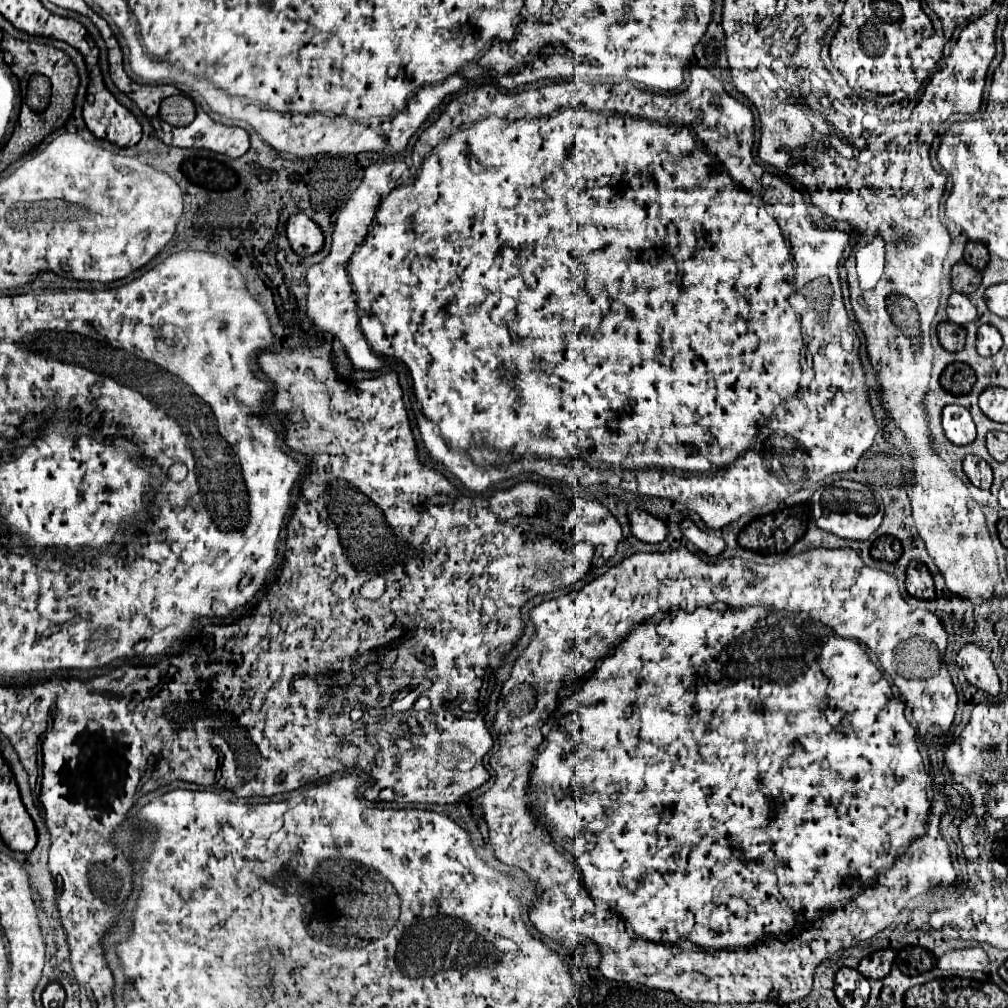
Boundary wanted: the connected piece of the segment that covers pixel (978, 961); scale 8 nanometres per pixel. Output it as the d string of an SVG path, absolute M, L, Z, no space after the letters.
M965 948L965 950L953 950L939 958L937 966L941 970L967 970L977 972L987 968L987 954L981 948Z

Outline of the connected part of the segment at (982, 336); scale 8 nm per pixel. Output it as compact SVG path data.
M983 324L979 328L979 336L977 336L977 352L981 356L993 356L1001 350L1001 346L1003 346L1003 340L1001 340L1001 334L997 332L997 328Z

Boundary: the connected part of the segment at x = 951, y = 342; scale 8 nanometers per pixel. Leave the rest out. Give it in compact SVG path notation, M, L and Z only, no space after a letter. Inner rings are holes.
M943 322L939 326L939 340L941 340L941 346L945 350L959 352L965 346L965 328L949 324L949 322Z

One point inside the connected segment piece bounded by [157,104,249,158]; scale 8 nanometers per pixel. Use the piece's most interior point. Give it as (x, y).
(202, 133)

